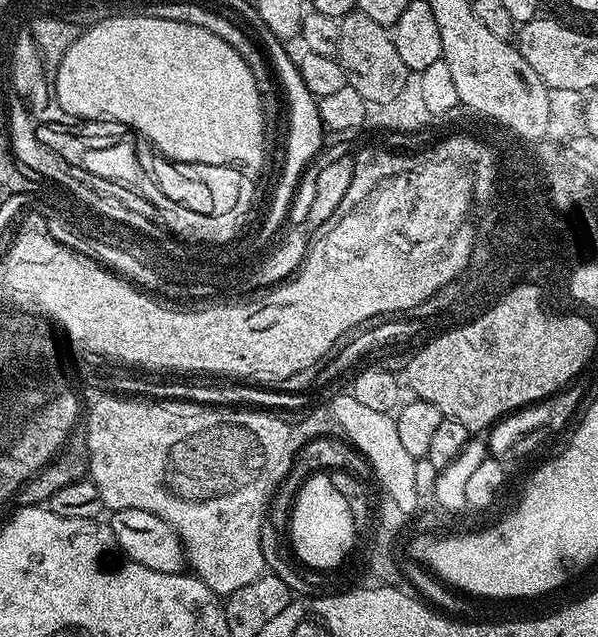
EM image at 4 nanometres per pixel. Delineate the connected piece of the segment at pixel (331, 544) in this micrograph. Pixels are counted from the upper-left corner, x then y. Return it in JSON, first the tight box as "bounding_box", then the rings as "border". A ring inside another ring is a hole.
{"bounding_box":[288,471,356,569],"border":[[[326,471],[313,473],[300,487],[300,491],[294,500],[294,510],[290,512],[288,538],[290,537],[290,545],[294,548],[295,555],[304,561],[310,569],[336,568],[354,549],[354,517],[356,517],[355,509],[332,484],[330,473]]]}

